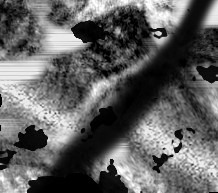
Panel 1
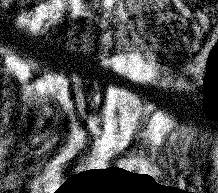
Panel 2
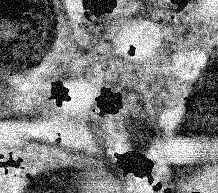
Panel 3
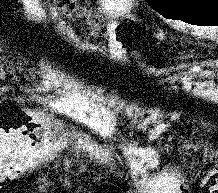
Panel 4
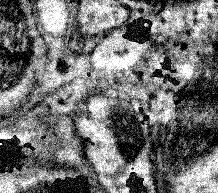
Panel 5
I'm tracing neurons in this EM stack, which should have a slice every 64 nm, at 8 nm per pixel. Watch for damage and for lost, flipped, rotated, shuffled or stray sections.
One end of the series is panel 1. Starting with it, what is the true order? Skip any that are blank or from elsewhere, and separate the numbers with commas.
1, 2, 5, 3, 4

